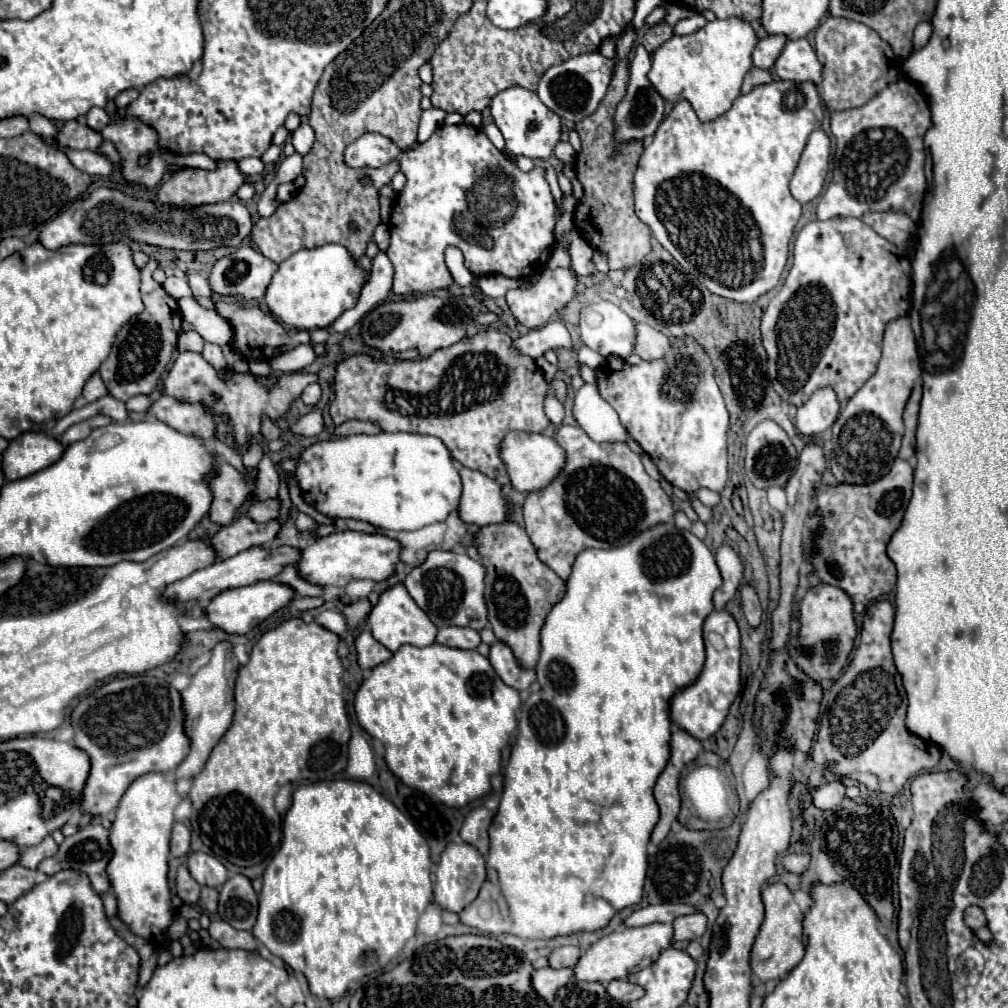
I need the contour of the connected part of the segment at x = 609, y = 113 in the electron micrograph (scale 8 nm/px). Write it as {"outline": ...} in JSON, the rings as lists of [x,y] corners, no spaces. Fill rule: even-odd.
{"outline":[[[629,23],[621,35],[617,37],[617,55],[615,55],[615,73],[613,79],[609,83],[607,95],[603,97],[603,101],[599,103],[597,111],[593,115],[589,115],[589,119],[583,119],[581,123],[575,125],[579,137],[581,137],[581,153],[575,155],[573,161],[573,169],[577,179],[583,185],[583,197],[577,203],[573,221],[575,225],[581,223],[581,213],[587,219],[587,231],[581,229],[587,237],[587,241],[591,243],[593,249],[601,251],[607,257],[609,269],[629,269],[637,263],[641,263],[649,253],[651,253],[651,231],[649,227],[639,221],[639,217],[635,215],[635,169],[639,163],[639,157],[643,153],[643,141],[641,139],[633,139],[627,143],[619,143],[615,139],[615,109],[617,105],[625,99],[627,95],[627,81],[629,81],[629,53],[633,47],[637,33],[633,29],[633,23]]]}

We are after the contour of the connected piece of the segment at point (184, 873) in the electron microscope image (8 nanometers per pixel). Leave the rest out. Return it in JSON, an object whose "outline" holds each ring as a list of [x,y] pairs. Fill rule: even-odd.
{"outline":[[[181,865],[177,871],[177,893],[189,905],[195,905],[201,897],[201,885],[191,877],[187,865]]]}

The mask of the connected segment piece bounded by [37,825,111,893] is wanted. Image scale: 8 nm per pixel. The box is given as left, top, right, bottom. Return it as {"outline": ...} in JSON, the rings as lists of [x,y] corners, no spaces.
{"outline":[[[87,825],[87,827],[79,829],[75,835],[65,837],[65,841],[59,845],[57,855],[43,859],[37,867],[37,871],[51,877],[51,875],[63,871],[65,867],[73,867],[75,871],[89,877],[95,893],[107,893],[109,891],[109,881],[107,881],[107,875],[105,875],[105,863],[109,863],[109,855],[111,855],[111,847],[109,847],[107,837],[109,837],[109,831],[103,825]]]}

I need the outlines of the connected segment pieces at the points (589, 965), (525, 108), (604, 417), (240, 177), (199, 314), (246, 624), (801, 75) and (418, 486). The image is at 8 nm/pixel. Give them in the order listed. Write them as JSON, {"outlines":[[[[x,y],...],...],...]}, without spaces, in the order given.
{"outlines":[[[[651,923],[645,927],[609,933],[599,941],[595,941],[593,945],[589,945],[589,949],[575,963],[573,973],[579,981],[609,983],[613,979],[627,979],[627,975],[637,973],[639,969],[655,963],[661,949],[667,949],[671,945],[671,937],[673,937],[673,927],[665,923]]],[[[519,85],[505,89],[495,95],[491,103],[491,115],[505,137],[509,153],[523,155],[529,159],[549,159],[553,155],[553,147],[561,135],[561,117],[553,113],[549,107],[545,107],[537,93],[527,91]]],[[[585,383],[575,393],[573,417],[593,441],[627,443],[629,439],[629,433],[621,425],[617,411],[605,403],[605,399],[601,399],[595,385]]],[[[217,159],[217,167],[213,171],[209,169],[193,169],[193,167],[183,167],[179,171],[175,171],[157,191],[157,197],[163,205],[169,207],[197,207],[197,205],[205,205],[205,203],[223,203],[229,201],[237,189],[245,183],[245,175],[239,171],[237,161],[223,161]]],[[[183,297],[177,301],[183,321],[193,325],[193,329],[209,343],[215,345],[227,345],[233,343],[233,327],[231,323],[221,317],[215,309],[207,309],[199,305],[193,297]]],[[[261,581],[261,583],[253,583],[249,587],[227,589],[211,599],[211,603],[205,607],[205,617],[213,623],[215,629],[221,629],[221,631],[233,633],[233,635],[245,635],[253,627],[257,627],[261,621],[265,621],[271,613],[285,607],[293,595],[295,595],[295,589],[291,589],[279,581]]],[[[807,39],[787,41],[773,69],[781,79],[813,81],[817,85],[821,83],[821,65]]],[[[419,433],[358,434],[317,441],[301,453],[295,479],[305,503],[313,505],[319,513],[331,519],[367,521],[385,531],[413,531],[431,523],[445,521],[447,515],[457,509],[461,495],[461,479],[457,469],[451,465],[451,455],[445,445],[437,437]]]]}

